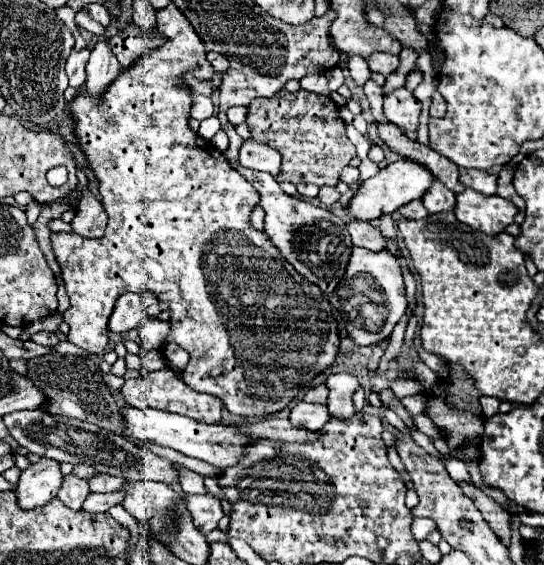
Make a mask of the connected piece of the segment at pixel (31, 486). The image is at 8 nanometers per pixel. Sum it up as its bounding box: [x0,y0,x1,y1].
[16,459,64,511]

